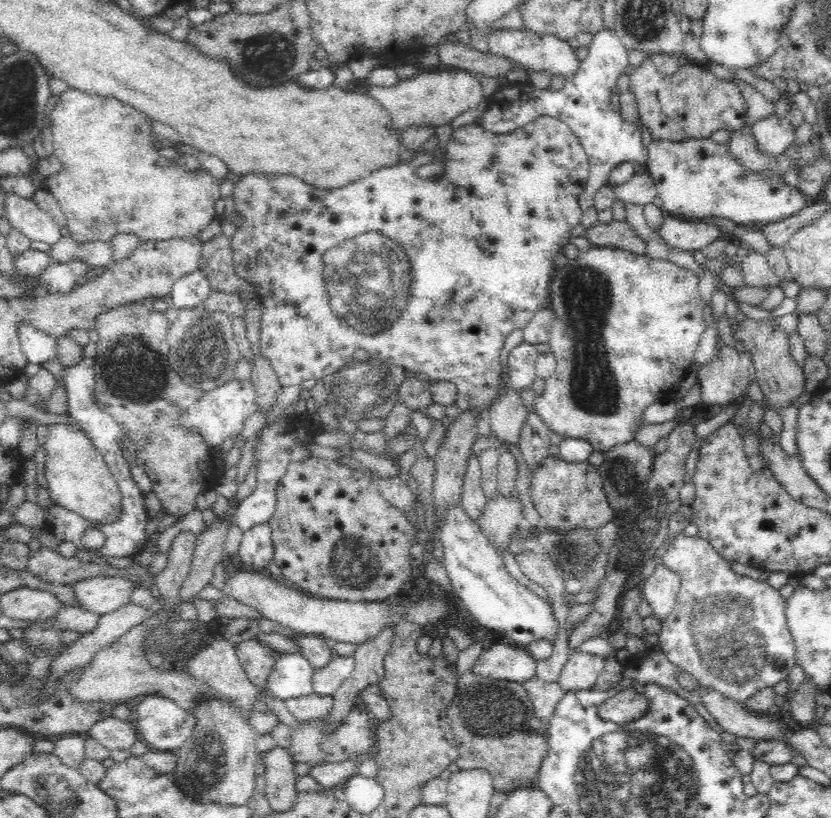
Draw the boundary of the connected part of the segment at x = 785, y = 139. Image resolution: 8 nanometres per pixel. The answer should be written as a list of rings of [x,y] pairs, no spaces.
[[[772,115],[757,120],[752,129],[756,144],[765,157],[776,158],[784,154],[795,142],[796,131],[788,117]]]

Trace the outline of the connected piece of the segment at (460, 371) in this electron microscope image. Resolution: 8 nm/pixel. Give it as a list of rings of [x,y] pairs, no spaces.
[[[540,116],[528,122],[526,126],[506,134],[488,132],[477,123],[465,125],[453,130],[447,144],[443,158],[444,172],[430,179],[421,179],[415,173],[419,167],[432,164],[435,154],[430,152],[416,154],[414,160],[410,160],[408,164],[381,167],[372,171],[366,178],[350,182],[339,189],[316,188],[291,174],[252,172],[233,178],[233,206],[243,218],[243,225],[239,229],[229,230],[234,271],[248,282],[261,302],[262,318],[260,318],[258,343],[261,354],[272,363],[282,387],[301,385],[304,380],[317,381],[323,378],[326,392],[335,396],[335,403],[340,408],[365,409],[365,402],[372,395],[367,388],[358,386],[358,366],[352,356],[356,350],[366,350],[377,363],[390,363],[412,370],[414,373],[422,374],[430,382],[442,380],[454,382],[457,388],[455,403],[461,411],[484,408],[496,397],[500,374],[502,374],[500,350],[506,338],[516,328],[523,329],[536,312],[548,306],[551,275],[555,269],[552,258],[563,254],[562,247],[572,238],[569,236],[570,229],[580,224],[583,210],[579,205],[579,196],[589,177],[589,161],[573,130],[565,122],[550,116]]]

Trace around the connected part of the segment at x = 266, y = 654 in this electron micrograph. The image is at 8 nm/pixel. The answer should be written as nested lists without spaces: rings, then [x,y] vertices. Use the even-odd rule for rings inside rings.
[[[256,638],[236,645],[235,651],[252,684],[264,691],[279,651],[258,643]]]

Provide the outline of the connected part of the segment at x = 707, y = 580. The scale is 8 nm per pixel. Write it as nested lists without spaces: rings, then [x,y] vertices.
[[[684,532],[676,534],[662,562],[681,579],[675,605],[664,618],[659,635],[661,651],[672,663],[709,689],[740,703],[788,676],[795,664],[795,647],[785,615],[785,600],[778,589],[765,581],[736,575],[730,562],[722,559],[708,542],[698,536],[686,537]]]

